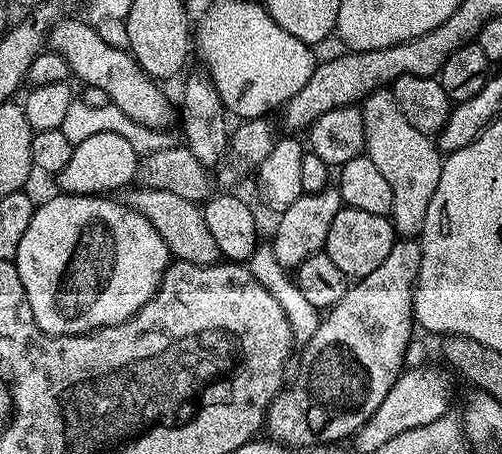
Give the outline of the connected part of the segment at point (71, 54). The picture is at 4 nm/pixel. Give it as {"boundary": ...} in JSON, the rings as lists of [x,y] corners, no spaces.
{"boundary":[[[66,16],[50,30],[47,42],[54,52],[67,60],[74,79],[78,78],[85,86],[103,88],[110,103],[121,108],[131,119],[152,128],[164,127],[171,110],[164,92],[157,87],[160,85],[143,72],[128,49],[107,44],[105,37],[100,33],[97,35],[92,29],[96,30],[88,21],[80,22],[77,18]]]}

